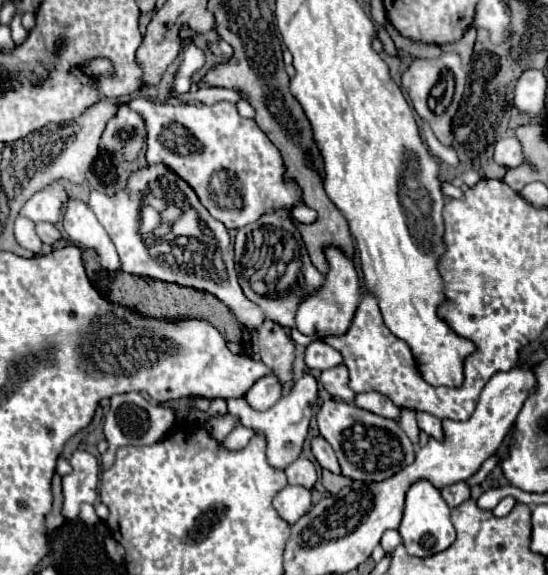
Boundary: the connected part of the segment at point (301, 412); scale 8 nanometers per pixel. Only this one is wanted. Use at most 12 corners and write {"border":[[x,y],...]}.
{"border":[[305,373],[271,409],[229,399],[241,425],[267,437],[267,459],[285,469],[305,441],[317,379]]}

